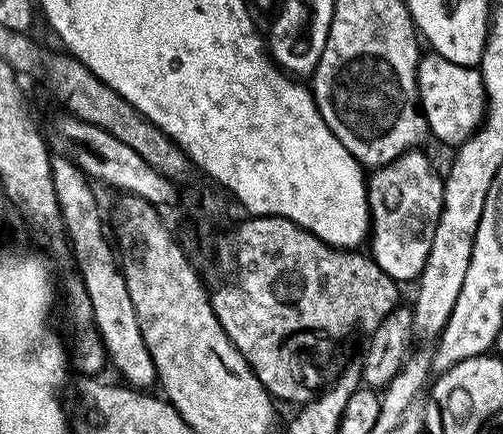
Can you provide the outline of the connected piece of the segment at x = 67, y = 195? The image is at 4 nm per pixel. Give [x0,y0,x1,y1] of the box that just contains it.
[52,156,157,392]

